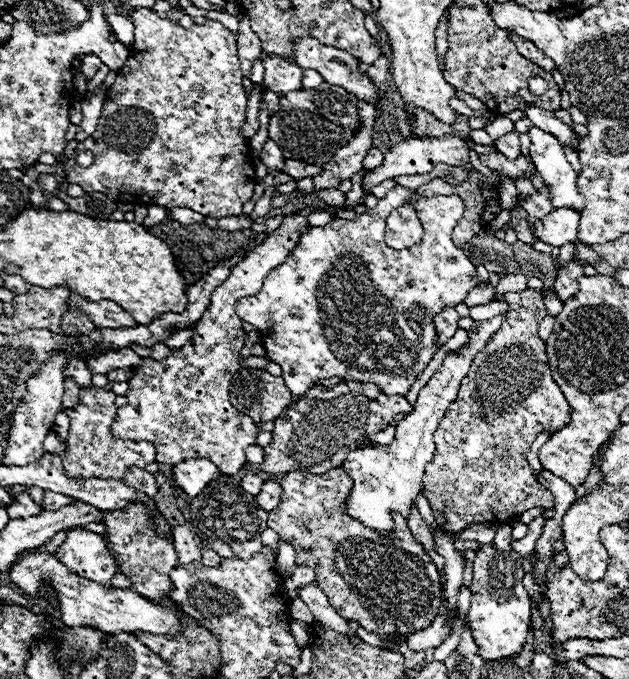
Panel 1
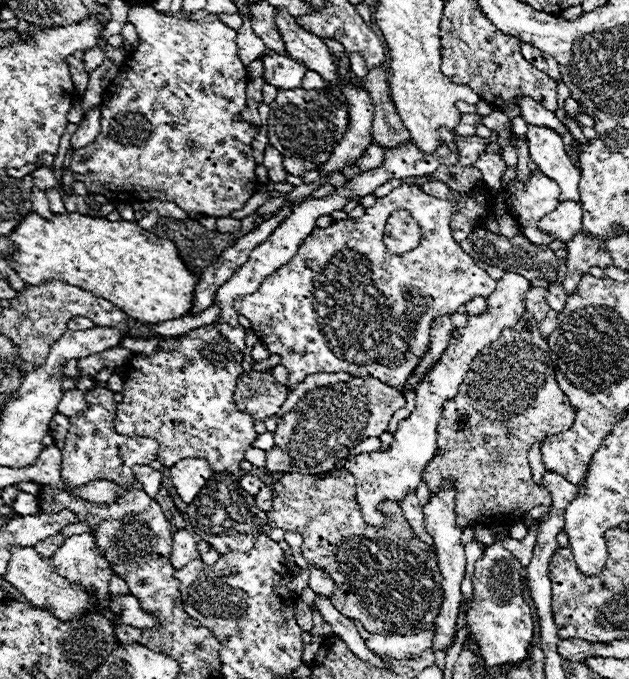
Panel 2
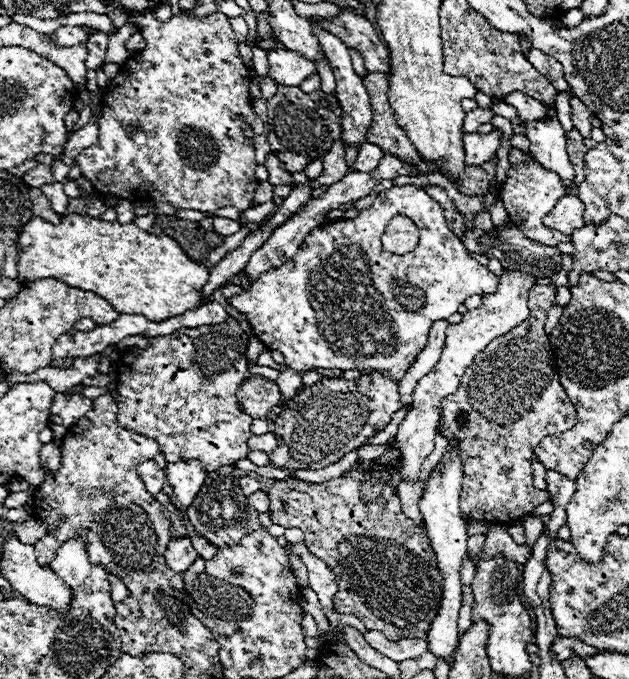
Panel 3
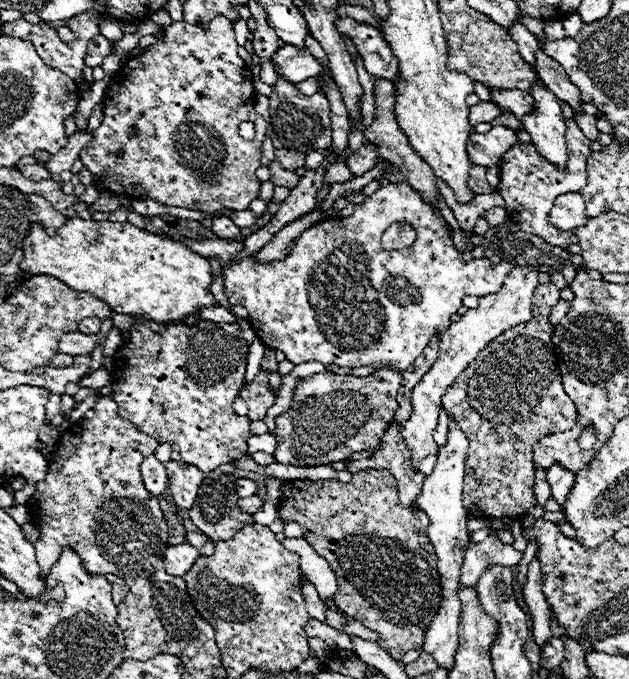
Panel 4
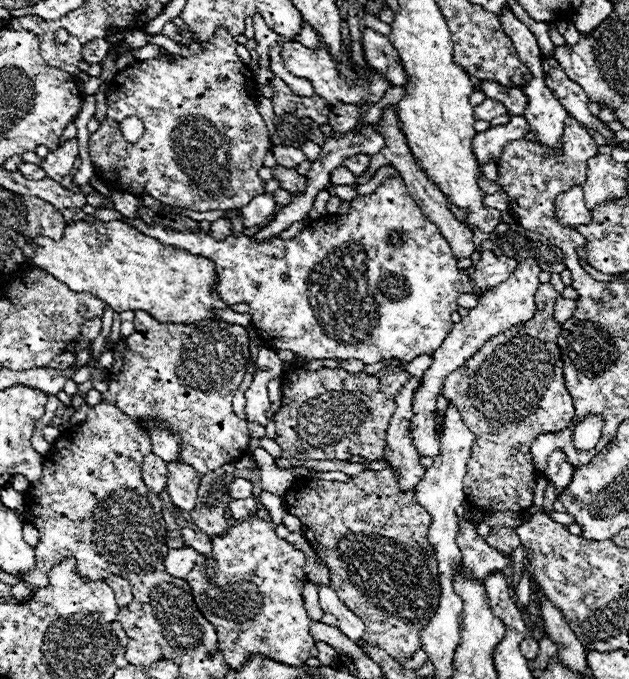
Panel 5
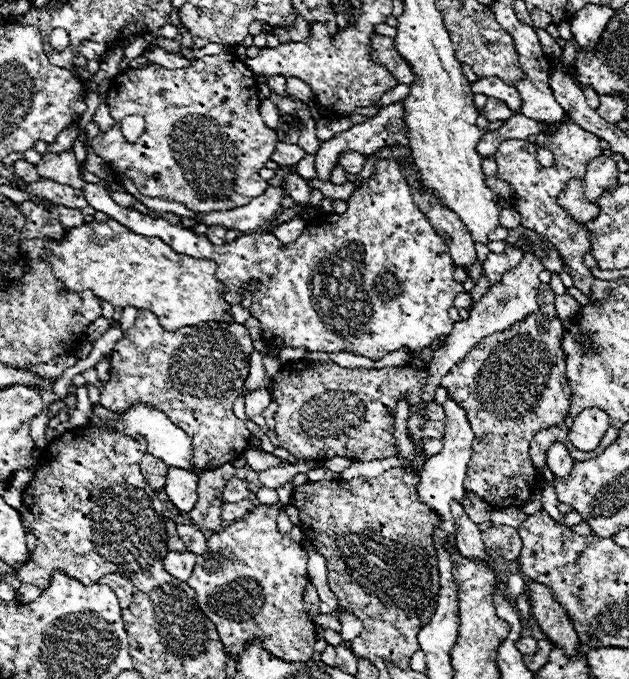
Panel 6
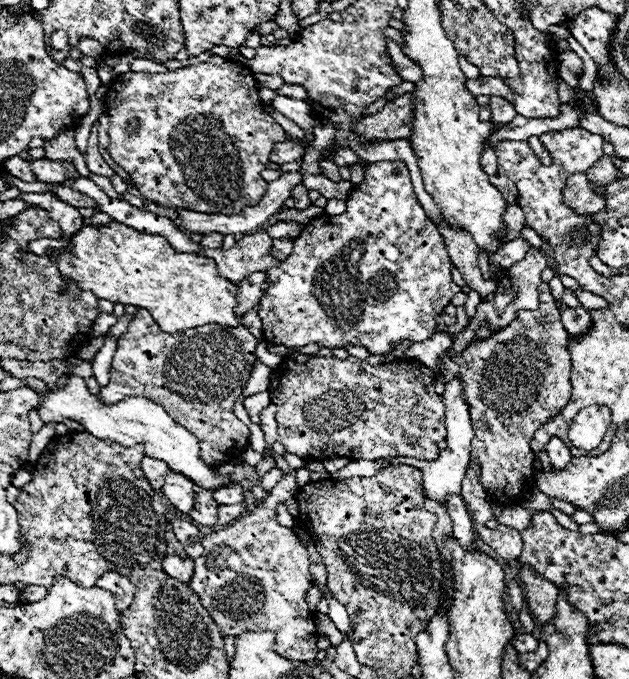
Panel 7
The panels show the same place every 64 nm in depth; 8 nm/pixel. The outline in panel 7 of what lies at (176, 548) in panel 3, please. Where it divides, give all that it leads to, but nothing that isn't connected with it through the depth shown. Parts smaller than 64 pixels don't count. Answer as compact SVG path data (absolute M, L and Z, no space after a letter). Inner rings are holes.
M172 554L172 556L166 556L162 560L162 570L170 578L174 578L174 580L178 580L182 584L188 584L190 578L192 578L192 572L194 572L194 562L188 560L188 558L180 558L180 556Z

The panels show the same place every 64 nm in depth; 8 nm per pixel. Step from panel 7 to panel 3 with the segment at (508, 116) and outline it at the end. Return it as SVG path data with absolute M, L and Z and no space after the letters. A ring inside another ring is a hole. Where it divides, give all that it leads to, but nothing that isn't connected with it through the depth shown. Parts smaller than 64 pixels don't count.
M474 108L470 112L466 112L466 120L464 120L464 134L470 134L470 132L476 132L476 128L480 124L486 124L494 118L494 112L492 108Z

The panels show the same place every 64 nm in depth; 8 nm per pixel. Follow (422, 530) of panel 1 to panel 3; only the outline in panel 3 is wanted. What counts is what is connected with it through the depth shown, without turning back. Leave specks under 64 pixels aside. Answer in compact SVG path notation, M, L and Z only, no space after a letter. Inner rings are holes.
M404 480L404 482L400 482L398 496L400 496L402 510L406 512L406 516L410 516L412 520L422 520L422 512L418 510L418 500L422 496L420 480L414 480L414 482Z

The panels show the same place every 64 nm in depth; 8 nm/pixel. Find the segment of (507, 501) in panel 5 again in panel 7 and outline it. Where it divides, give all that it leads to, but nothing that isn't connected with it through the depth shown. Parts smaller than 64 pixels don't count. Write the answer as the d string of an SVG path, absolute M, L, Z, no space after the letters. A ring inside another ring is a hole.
M546 282L538 288L538 310L528 312L516 312L516 318L496 332L492 340L484 340L482 344L470 344L464 348L464 352L456 356L448 356L446 352L452 348L450 334L434 334L430 340L414 342L404 354L408 358L420 360L432 368L436 368L436 360L442 360L440 372L444 376L444 382L452 380L452 376L462 378L464 386L464 398L470 404L470 420L474 426L474 438L472 438L472 458L480 464L480 482L486 490L486 494L494 502L502 502L506 506L520 504L524 496L532 490L534 484L534 454L530 450L530 442L534 438L534 432L546 424L552 416L556 416L570 400L572 386L570 386L570 370L572 362L568 356L568 332L560 320L560 310L552 298L550 286Z

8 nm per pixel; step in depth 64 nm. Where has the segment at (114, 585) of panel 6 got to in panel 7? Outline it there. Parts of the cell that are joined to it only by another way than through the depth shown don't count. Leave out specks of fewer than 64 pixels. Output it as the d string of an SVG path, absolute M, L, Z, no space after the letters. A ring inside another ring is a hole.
M108 572L108 574L104 574L102 578L96 580L96 586L108 590L114 596L114 604L116 604L118 612L126 610L132 604L134 586L126 576L122 576L118 572Z

